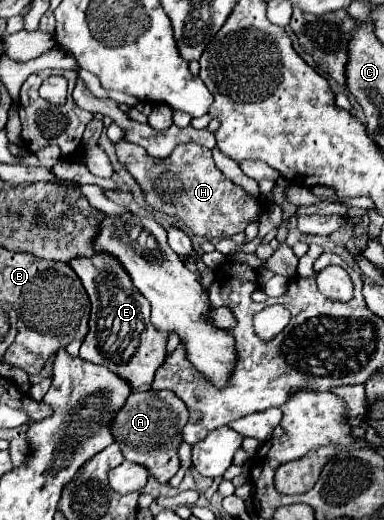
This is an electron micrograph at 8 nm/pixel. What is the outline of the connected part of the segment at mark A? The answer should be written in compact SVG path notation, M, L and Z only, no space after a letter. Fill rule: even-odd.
M164 389L164 391L134 391L126 405L120 409L120 415L116 415L112 423L112 433L116 441L122 447L124 459L144 465L152 477L156 477L160 483L168 483L176 471L180 469L180 457L178 457L178 445L182 443L182 429L188 423L188 409L184 407L184 401Z

